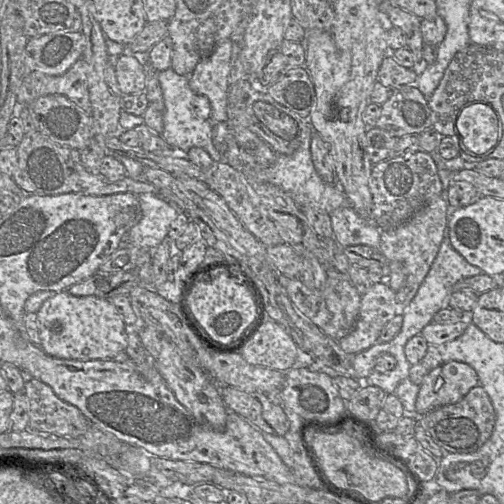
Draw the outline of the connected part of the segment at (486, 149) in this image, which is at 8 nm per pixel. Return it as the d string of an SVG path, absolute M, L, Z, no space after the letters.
M472 103L462 109L456 122L455 136L451 137L460 152L484 155L491 152L502 138L503 130L499 115L491 105Z

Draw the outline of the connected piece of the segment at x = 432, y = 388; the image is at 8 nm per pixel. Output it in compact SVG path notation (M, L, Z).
M450 361L431 370L419 386L415 403L418 416L460 401L479 385L476 371L466 363Z

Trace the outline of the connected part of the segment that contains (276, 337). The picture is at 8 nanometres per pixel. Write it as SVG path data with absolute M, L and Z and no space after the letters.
M266 319L240 354L250 364L287 372L298 365L299 348L286 330Z

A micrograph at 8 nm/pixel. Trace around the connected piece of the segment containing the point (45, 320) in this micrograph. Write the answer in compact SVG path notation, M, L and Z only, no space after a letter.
M60 291L47 299L36 313L41 331L42 350L68 360L120 358L128 344L128 326L109 299L77 297Z

